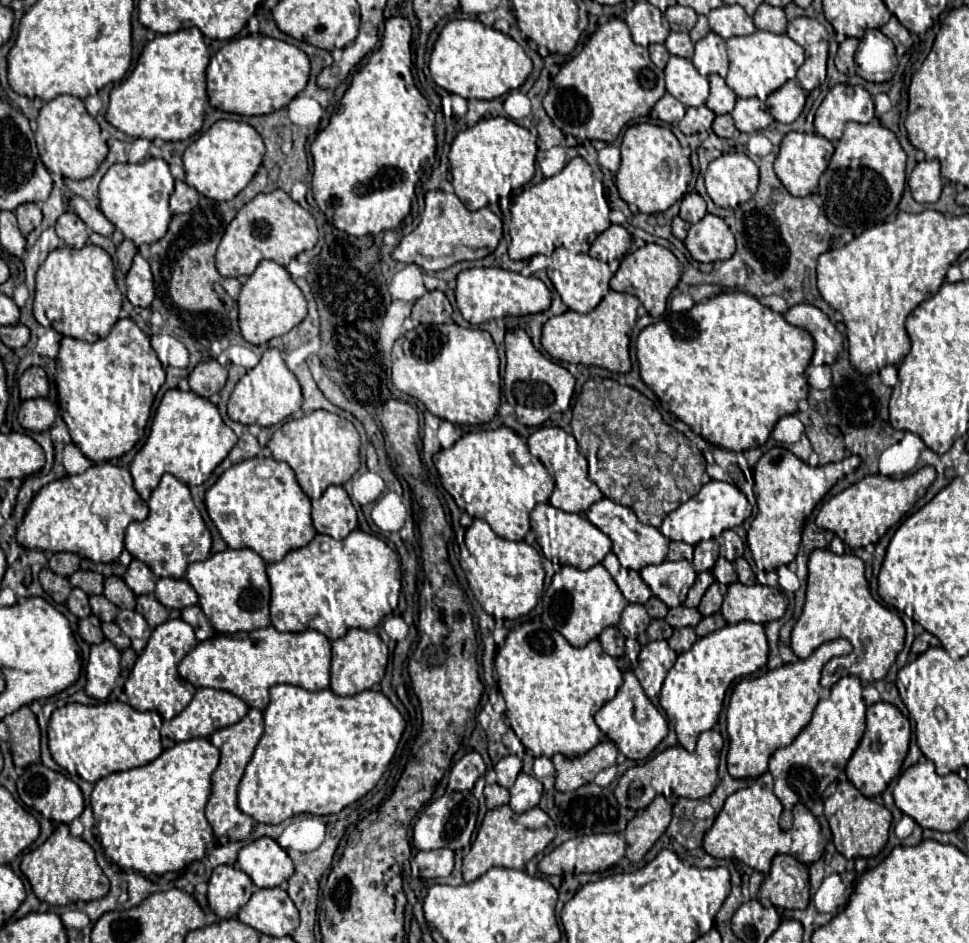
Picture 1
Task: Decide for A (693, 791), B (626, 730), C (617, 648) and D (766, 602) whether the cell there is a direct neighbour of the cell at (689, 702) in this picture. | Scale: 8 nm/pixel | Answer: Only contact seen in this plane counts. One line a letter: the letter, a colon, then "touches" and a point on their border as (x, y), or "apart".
A: touches (696, 742)
B: touches (663, 714)
C: apart
D: touches (745, 621)

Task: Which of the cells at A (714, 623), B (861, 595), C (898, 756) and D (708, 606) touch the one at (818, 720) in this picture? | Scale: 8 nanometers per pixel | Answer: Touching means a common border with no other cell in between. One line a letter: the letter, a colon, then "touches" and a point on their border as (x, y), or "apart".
A: apart
B: touches (843, 677)
C: touches (858, 742)
D: apart

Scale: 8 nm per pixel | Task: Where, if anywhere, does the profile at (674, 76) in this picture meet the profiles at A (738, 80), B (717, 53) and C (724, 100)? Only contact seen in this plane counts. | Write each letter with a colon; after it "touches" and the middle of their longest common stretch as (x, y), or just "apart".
A: apart
B: touches (697, 69)
C: touches (709, 90)

